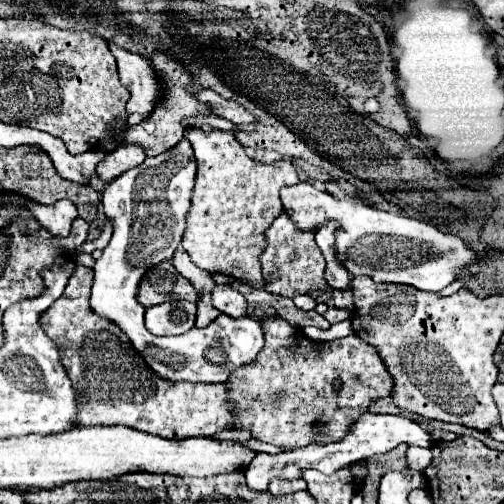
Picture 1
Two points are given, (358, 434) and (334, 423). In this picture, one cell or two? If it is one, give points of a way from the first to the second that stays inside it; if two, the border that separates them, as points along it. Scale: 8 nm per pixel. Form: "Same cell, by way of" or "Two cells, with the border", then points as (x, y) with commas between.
Two cells, with the border (330, 443), (344, 438), (349, 427), (360, 418), (361, 414)

